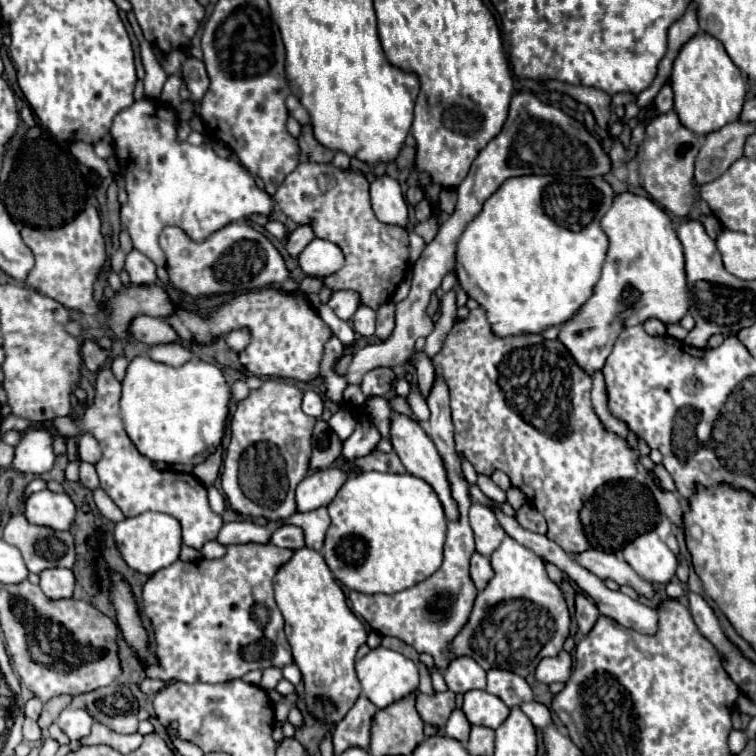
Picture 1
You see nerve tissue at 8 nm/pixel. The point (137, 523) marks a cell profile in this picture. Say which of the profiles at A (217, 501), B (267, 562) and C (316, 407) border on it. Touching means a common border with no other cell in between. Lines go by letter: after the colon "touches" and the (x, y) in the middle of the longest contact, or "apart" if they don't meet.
A: apart
B: touches (163, 567)
C: apart

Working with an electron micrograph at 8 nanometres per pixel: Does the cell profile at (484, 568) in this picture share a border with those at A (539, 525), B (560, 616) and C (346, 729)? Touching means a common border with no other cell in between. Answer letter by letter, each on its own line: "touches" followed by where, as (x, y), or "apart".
A: apart
B: touches (491, 577)
C: apart

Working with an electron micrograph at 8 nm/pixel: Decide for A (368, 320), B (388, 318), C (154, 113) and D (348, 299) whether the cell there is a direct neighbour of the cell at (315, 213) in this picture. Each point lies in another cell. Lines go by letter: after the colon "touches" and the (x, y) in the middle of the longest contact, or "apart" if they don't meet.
A: touches (368, 307)
B: touches (382, 304)
C: touches (275, 203)
D: touches (352, 291)

